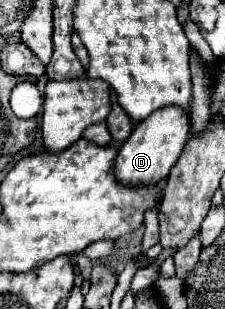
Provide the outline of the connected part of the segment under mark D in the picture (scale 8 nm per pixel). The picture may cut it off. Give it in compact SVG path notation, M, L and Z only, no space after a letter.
M164 107L154 111L144 123L138 123L132 135L120 147L116 157L116 177L128 185L150 185L160 183L168 177L170 167L178 161L186 141L190 137L190 113L184 115L180 107Z

